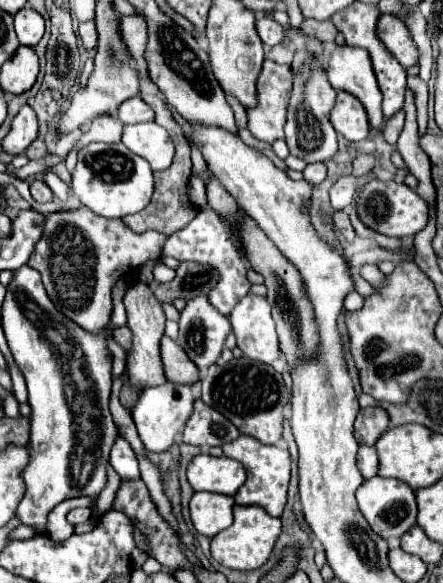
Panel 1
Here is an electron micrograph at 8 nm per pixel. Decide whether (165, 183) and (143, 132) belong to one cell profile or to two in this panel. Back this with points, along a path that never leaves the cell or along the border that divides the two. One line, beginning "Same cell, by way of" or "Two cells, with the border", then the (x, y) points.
Two cells, with the border (153, 172), (163, 171), (170, 167), (175, 155), (175, 145), (172, 138), (168, 135), (166, 129), (155, 121)

